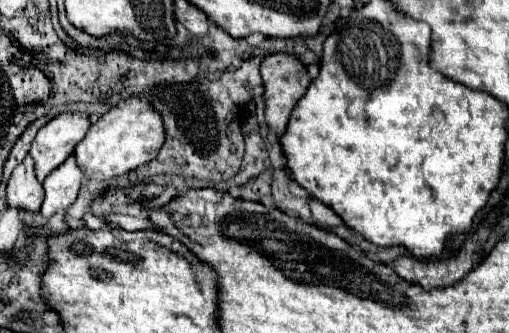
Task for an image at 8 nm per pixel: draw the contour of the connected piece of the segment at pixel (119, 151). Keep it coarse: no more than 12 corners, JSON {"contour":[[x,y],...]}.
{"contour":[[148,99],[118,101],[74,157],[106,181],[150,163],[166,131]]}

